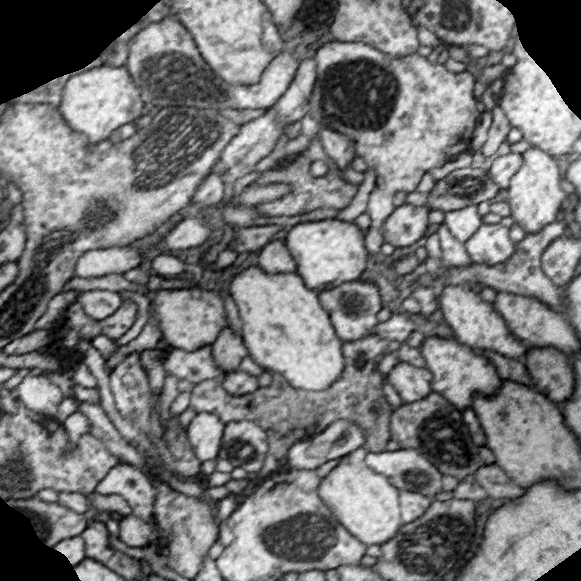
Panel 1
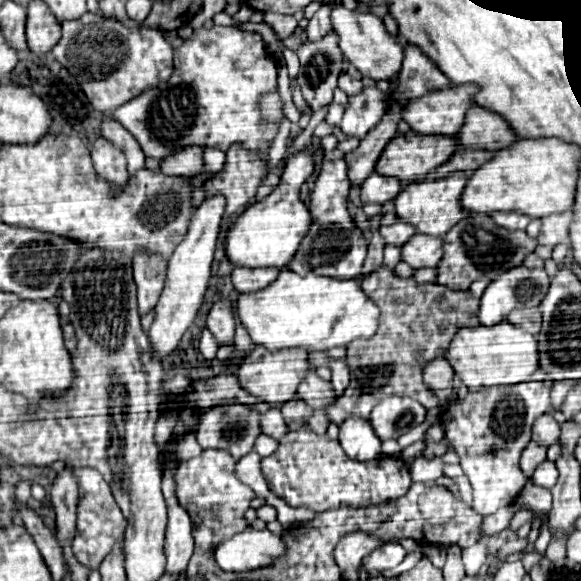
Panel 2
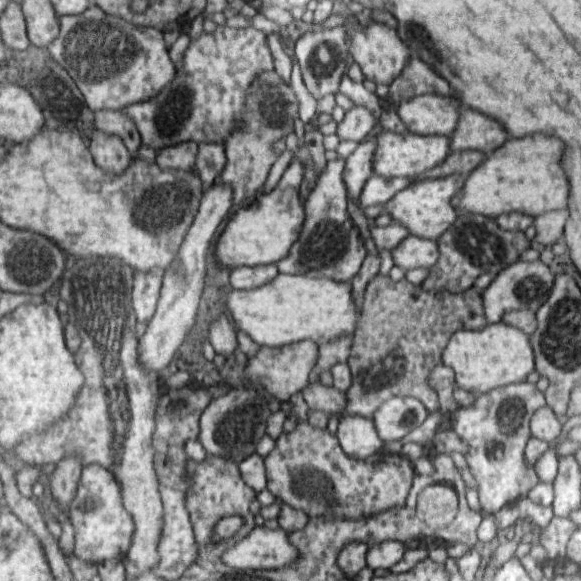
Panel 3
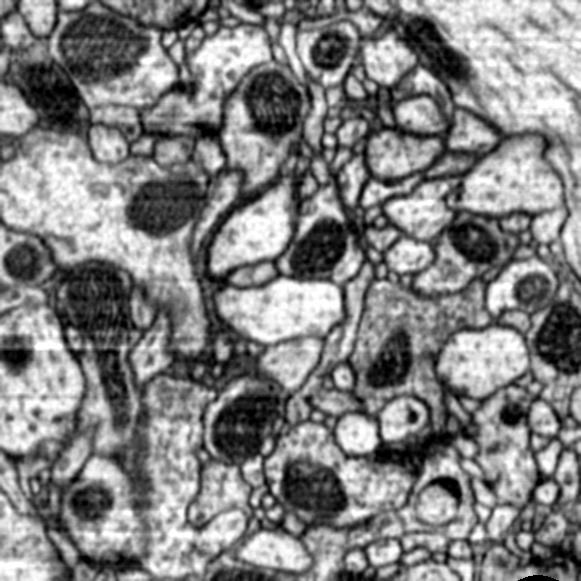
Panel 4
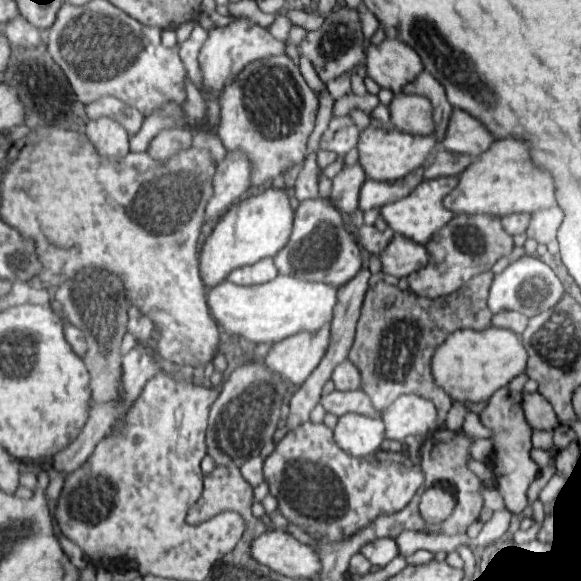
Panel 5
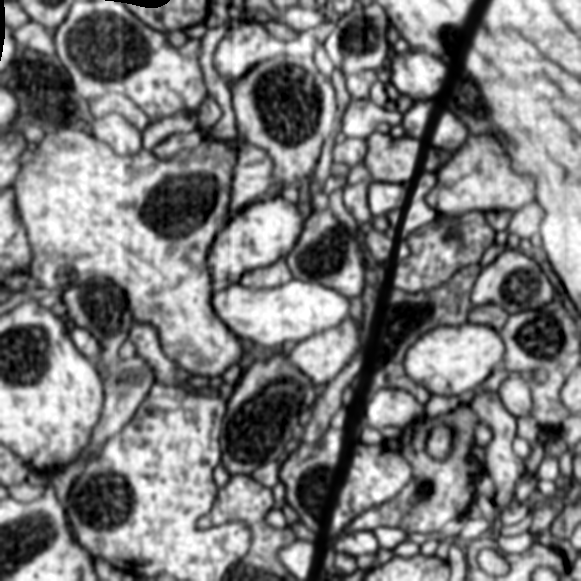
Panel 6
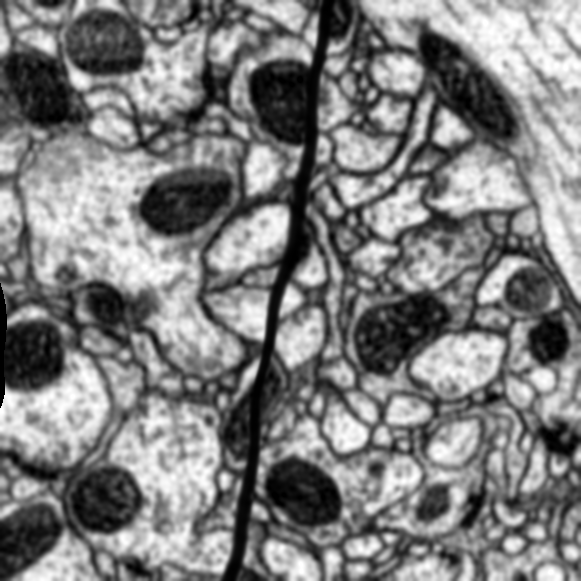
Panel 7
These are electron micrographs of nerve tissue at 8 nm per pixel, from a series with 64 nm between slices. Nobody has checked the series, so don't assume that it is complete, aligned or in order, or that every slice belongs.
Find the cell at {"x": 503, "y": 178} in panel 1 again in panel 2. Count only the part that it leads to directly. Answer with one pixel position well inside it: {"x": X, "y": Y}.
{"x": 320, "y": 26}

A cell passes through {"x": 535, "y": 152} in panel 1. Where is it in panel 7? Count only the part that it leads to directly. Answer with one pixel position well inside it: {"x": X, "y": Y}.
{"x": 395, "y": 72}

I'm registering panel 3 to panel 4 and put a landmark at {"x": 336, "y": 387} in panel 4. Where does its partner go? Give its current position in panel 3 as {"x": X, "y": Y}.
{"x": 336, "y": 387}

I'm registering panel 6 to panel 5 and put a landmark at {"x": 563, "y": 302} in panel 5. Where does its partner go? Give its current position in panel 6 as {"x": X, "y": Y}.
{"x": 549, "y": 298}

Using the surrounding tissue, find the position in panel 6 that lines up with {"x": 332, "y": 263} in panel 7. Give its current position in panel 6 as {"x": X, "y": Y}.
{"x": 364, "y": 271}

